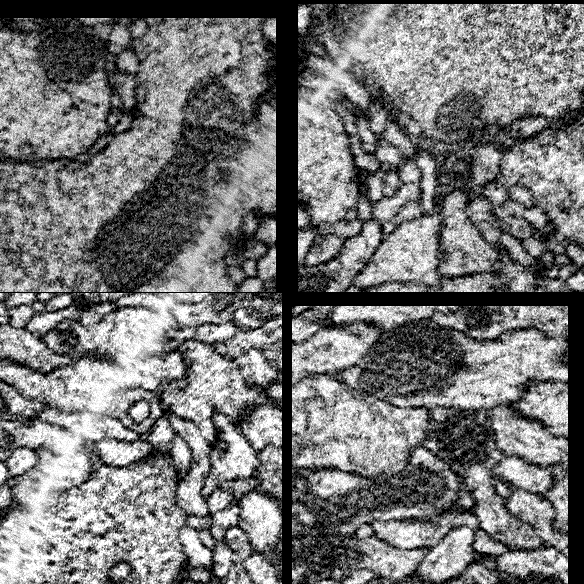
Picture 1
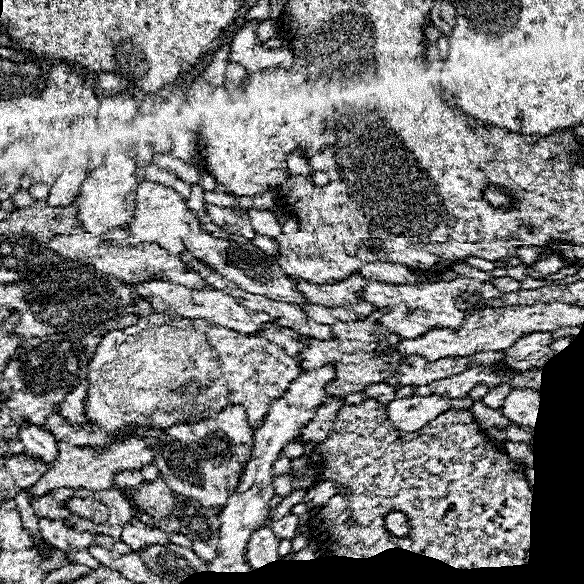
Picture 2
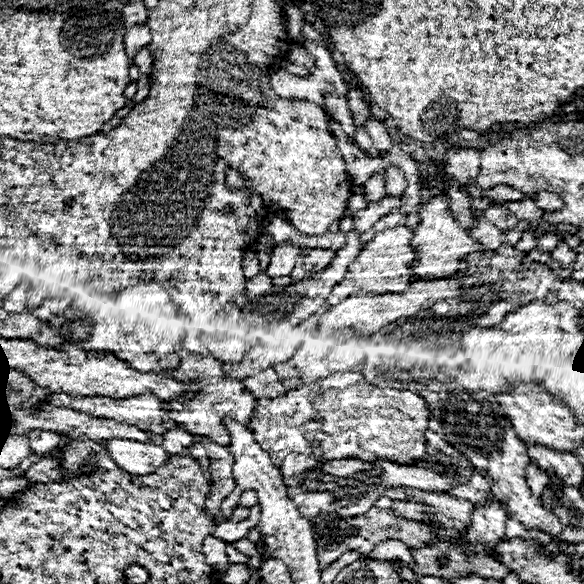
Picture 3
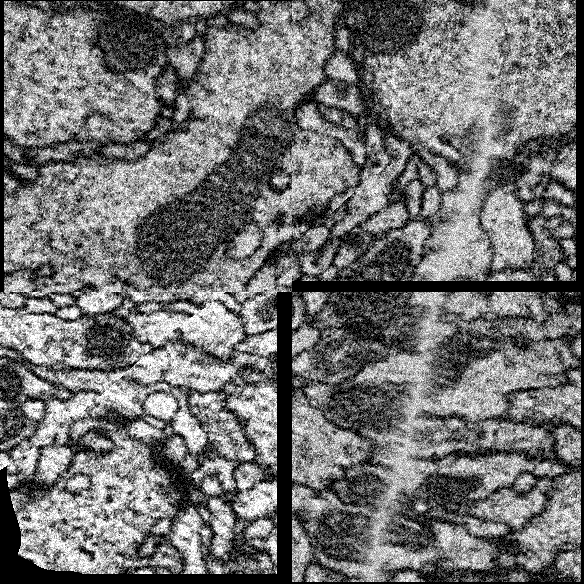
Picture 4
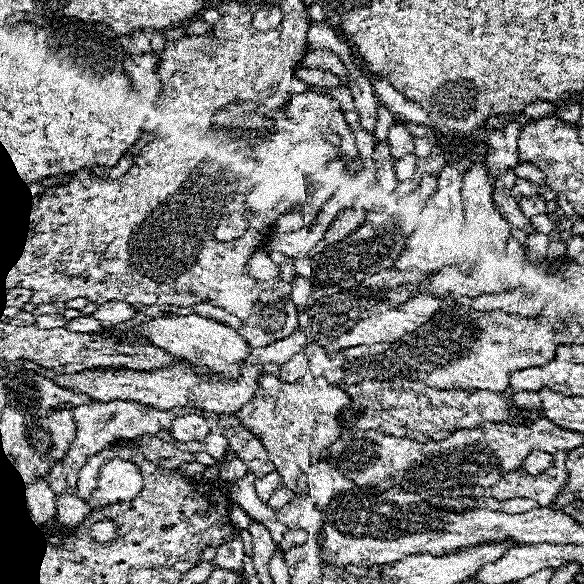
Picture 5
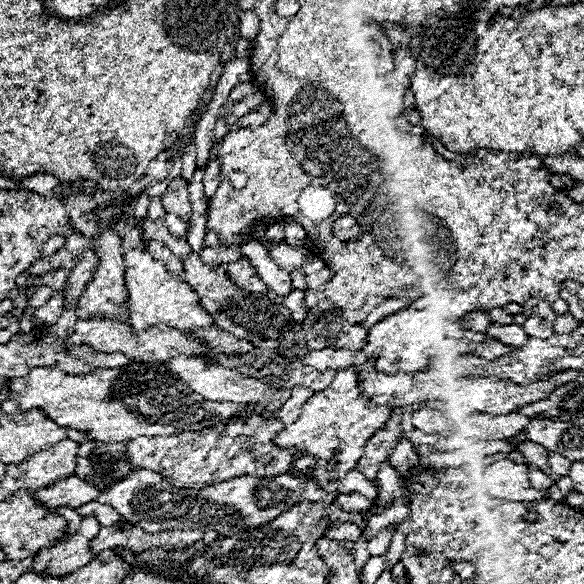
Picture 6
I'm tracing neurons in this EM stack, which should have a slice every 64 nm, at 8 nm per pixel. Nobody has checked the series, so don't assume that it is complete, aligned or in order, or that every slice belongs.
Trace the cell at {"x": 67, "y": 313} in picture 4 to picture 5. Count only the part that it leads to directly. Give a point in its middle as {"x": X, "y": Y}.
{"x": 85, "y": 324}

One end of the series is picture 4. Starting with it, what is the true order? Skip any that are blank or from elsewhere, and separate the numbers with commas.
4, 5, 6, 1, 3, 2

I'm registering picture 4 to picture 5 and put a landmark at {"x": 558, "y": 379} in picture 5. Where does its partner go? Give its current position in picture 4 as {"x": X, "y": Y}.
{"x": 567, "y": 404}

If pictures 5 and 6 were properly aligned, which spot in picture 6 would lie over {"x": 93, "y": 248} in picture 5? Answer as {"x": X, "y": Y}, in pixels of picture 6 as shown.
{"x": 492, "y": 239}

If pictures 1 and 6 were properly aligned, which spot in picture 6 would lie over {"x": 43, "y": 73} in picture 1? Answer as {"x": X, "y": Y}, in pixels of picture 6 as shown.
{"x": 471, "y": 65}

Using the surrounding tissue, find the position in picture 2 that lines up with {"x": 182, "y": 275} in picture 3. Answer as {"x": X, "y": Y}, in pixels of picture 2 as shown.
{"x": 340, "y": 244}

